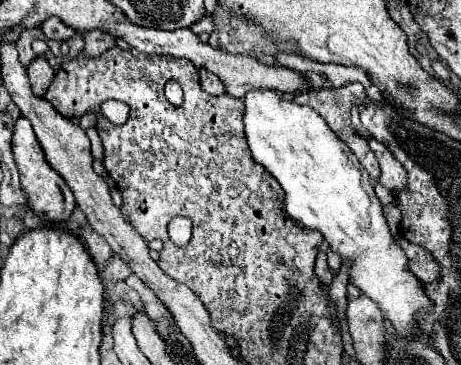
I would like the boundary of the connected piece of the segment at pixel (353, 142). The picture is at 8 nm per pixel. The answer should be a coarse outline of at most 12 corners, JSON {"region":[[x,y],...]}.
{"region":[[359,83],[301,93],[309,105],[355,153],[369,177],[381,169],[369,141],[351,129],[351,107],[361,105]]}

